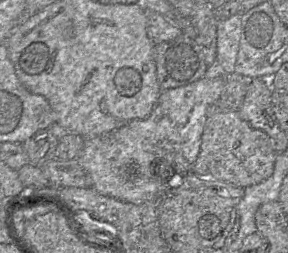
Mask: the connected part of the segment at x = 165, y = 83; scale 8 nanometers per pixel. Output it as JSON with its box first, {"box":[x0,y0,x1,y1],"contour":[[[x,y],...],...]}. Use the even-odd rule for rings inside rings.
{"box":[155,33,208,90],"contour":[[[184,33],[155,45],[155,63],[162,90],[197,81],[205,77],[208,68],[201,47]]]}

